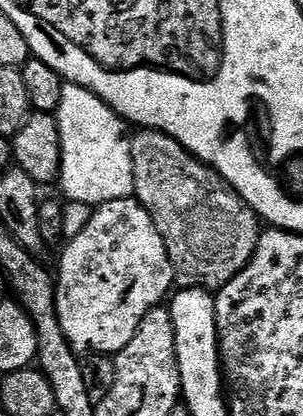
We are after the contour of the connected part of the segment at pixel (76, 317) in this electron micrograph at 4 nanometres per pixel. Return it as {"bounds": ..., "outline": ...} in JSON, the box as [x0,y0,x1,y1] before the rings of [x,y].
{"bounds":[54,196,174,356],"outline":[[[122,196],[113,202],[103,203],[93,213],[90,224],[86,224],[86,228],[82,228],[82,232],[78,232],[78,236],[71,239],[67,245],[68,247],[65,248],[64,255],[60,258],[60,271],[55,271],[54,274],[56,311],[58,312],[58,320],[62,324],[62,332],[66,332],[66,340],[72,345],[72,349],[77,352],[95,352],[97,354],[115,356],[120,353],[122,348],[126,348],[126,344],[130,344],[130,340],[134,340],[134,332],[138,332],[138,324],[142,324],[146,312],[150,312],[155,306],[161,305],[169,297],[170,291],[173,289],[174,275],[172,273],[172,265],[170,264],[170,256],[166,252],[166,244],[154,224],[154,220],[146,212],[144,205],[136,201],[135,197]]]}

